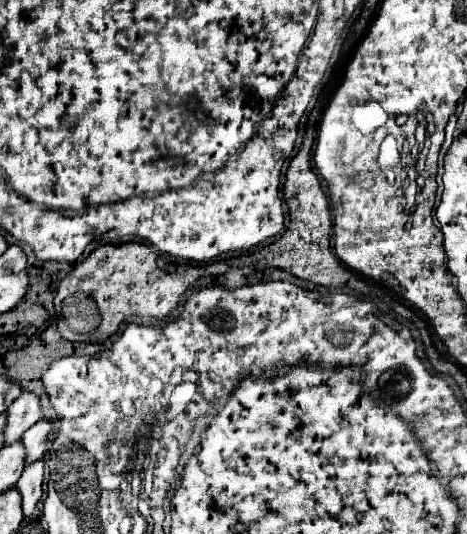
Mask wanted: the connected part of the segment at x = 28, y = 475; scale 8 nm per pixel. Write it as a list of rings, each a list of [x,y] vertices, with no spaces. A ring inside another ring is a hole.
[[[43,460],[27,466],[17,482],[17,490],[21,494],[21,510],[25,518],[31,518],[41,498],[41,486],[43,486]]]

